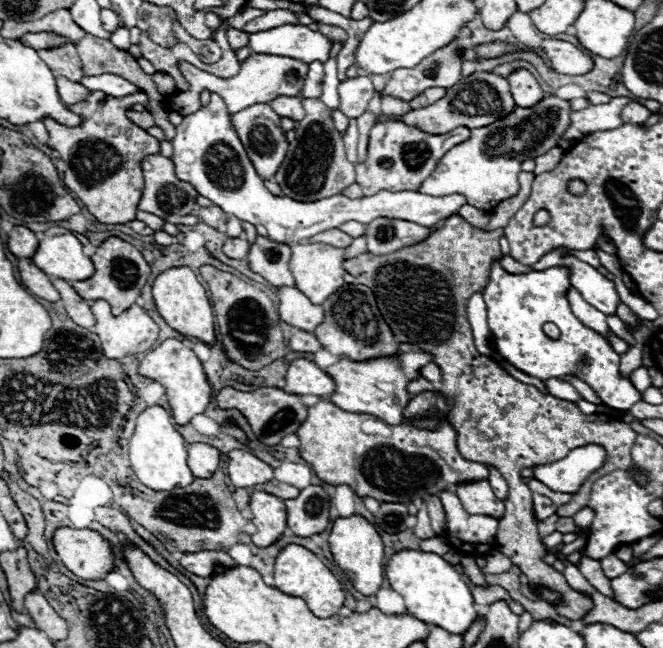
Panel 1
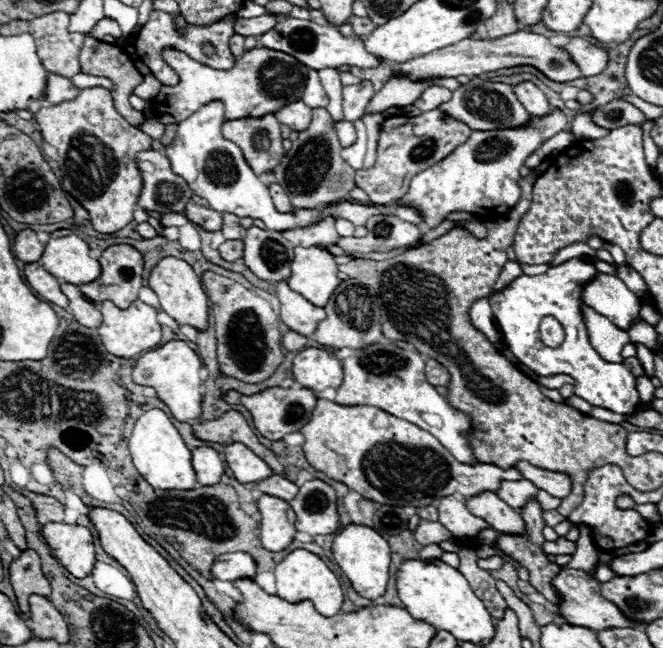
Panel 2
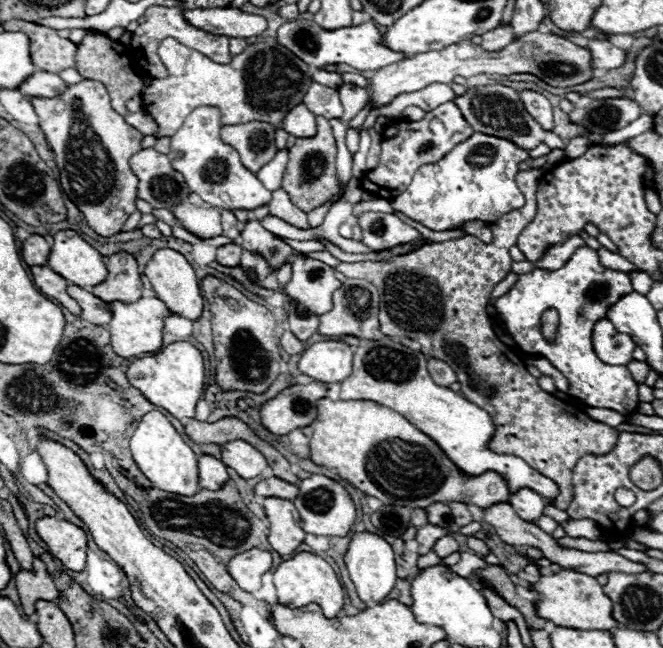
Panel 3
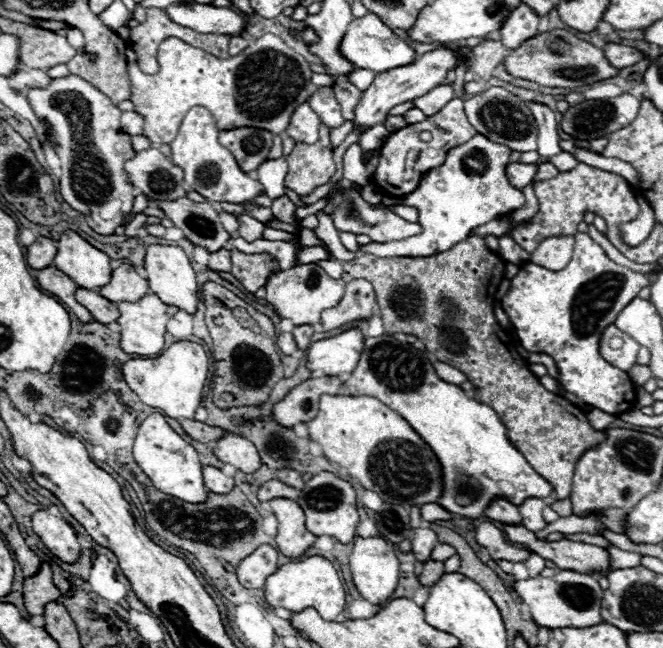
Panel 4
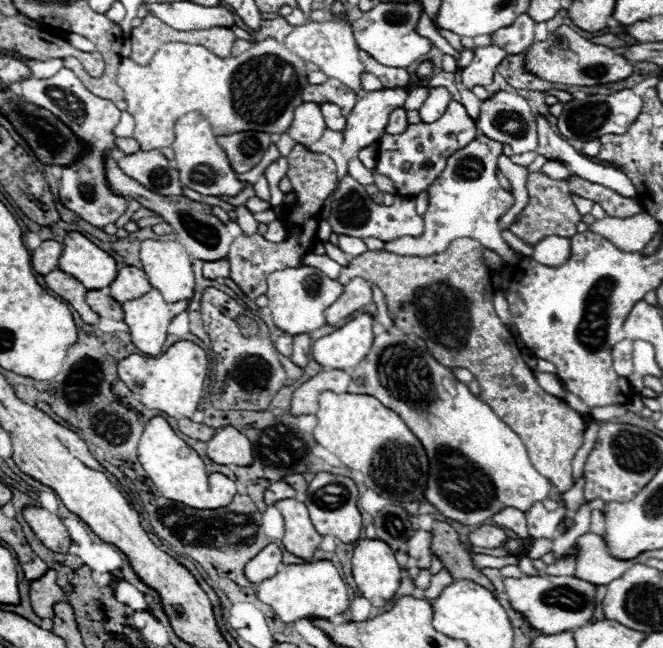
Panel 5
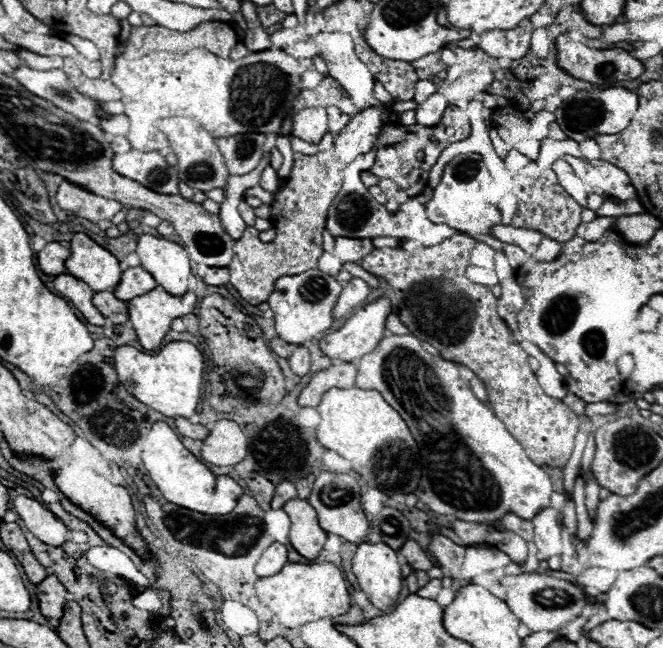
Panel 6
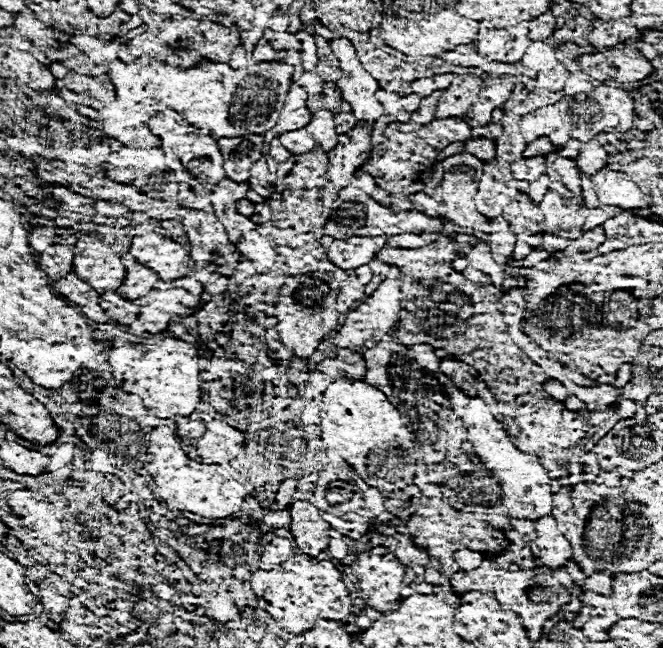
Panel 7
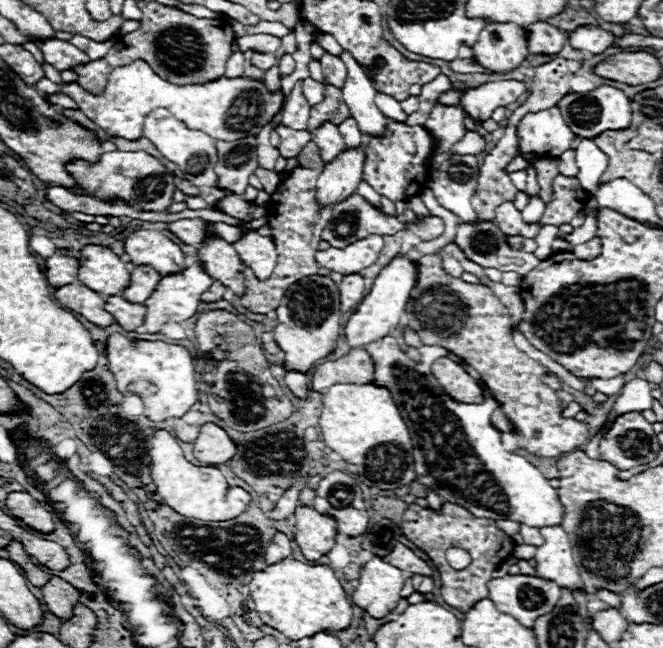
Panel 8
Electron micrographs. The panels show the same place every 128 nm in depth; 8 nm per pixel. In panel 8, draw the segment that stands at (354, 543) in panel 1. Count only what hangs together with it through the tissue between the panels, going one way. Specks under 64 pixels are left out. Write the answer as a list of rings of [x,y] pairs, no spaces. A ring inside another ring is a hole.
[[[374,556],[360,570],[358,588],[352,594],[352,602],[364,608],[370,616],[384,618],[396,608],[402,586],[402,570],[388,564],[384,558]]]

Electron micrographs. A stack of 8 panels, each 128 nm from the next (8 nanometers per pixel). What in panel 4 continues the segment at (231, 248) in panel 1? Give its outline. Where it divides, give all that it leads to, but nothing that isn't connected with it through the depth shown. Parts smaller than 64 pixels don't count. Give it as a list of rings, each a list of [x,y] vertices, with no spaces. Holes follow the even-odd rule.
[[[220,248],[220,252],[214,252],[210,256],[208,268],[216,270],[216,272],[230,272],[230,250],[228,248]]]

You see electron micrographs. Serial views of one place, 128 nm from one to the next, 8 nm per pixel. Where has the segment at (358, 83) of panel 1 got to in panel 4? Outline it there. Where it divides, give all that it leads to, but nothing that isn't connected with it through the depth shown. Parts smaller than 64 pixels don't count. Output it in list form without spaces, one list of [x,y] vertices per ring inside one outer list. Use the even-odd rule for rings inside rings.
[[[344,76],[336,78],[332,90],[334,90],[336,100],[338,100],[340,106],[342,106],[342,116],[344,116],[346,120],[354,120],[354,108],[356,108],[356,104],[358,104],[362,92],[360,92],[356,86],[352,86]]]

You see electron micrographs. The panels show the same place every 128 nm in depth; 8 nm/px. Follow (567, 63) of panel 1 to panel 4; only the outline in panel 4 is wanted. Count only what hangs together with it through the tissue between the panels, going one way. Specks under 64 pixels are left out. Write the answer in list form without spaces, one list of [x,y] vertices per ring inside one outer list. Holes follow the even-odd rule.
[[[606,42],[602,52],[608,56],[608,62],[616,68],[626,68],[636,64],[638,60],[642,60],[642,54],[630,46],[622,46],[622,44],[614,44],[614,42]]]

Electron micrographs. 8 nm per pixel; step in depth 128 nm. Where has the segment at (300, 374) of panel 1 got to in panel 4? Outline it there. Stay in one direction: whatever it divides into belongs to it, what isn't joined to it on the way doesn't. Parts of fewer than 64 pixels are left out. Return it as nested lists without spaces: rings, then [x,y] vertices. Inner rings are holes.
[[[358,328],[312,342],[306,352],[306,368],[314,374],[346,376],[356,368],[362,348],[364,336]]]

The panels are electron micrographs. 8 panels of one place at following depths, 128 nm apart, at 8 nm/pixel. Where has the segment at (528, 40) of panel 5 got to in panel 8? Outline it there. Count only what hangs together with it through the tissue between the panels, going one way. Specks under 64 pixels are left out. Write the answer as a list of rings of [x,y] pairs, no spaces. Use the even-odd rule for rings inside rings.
[[[512,22],[486,24],[472,50],[476,62],[480,62],[484,68],[494,72],[510,72],[528,56],[526,30]]]

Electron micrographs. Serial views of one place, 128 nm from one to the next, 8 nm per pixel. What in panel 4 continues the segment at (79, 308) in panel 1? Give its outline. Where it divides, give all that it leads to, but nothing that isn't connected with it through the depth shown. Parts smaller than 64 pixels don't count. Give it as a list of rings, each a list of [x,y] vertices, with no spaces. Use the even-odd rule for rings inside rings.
[[[78,288],[76,290],[76,300],[80,304],[84,304],[88,308],[88,312],[92,312],[92,318],[96,322],[100,322],[100,324],[110,324],[110,322],[114,322],[120,316],[118,314],[118,304],[102,298],[96,290]]]

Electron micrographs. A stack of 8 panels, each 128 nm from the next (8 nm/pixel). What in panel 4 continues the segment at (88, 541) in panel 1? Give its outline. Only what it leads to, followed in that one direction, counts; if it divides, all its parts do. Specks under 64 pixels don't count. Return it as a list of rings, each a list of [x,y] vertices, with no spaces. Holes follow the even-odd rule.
[[[38,510],[32,516],[32,528],[44,542],[44,546],[66,564],[74,564],[80,558],[80,544],[74,528],[62,518],[50,516],[46,510]]]

